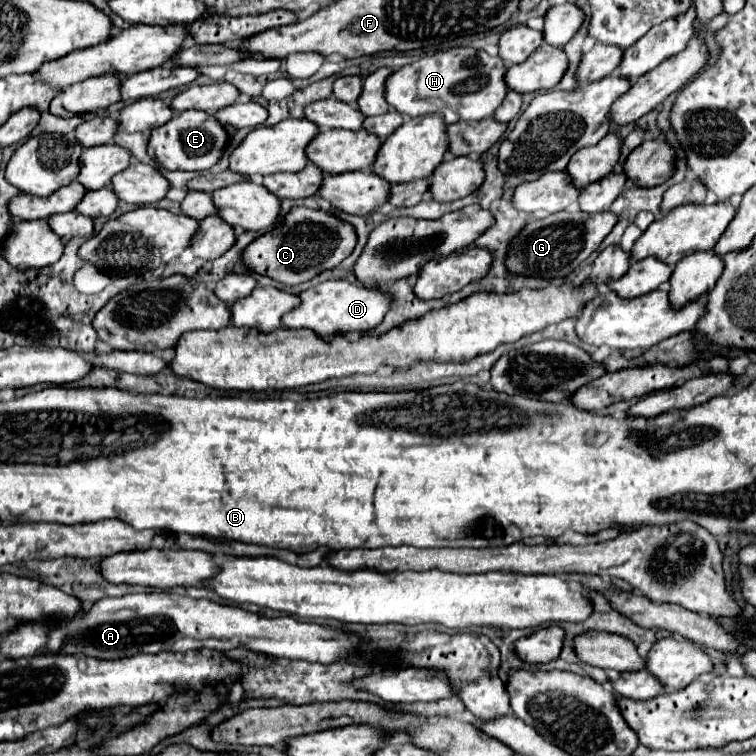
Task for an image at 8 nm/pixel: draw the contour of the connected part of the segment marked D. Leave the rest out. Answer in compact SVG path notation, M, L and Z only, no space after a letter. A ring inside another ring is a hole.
M346 279L318 283L316 287L302 291L300 299L300 307L296 311L286 313L286 319L282 319L282 323L292 329L314 329L322 339L332 339L336 333L350 335L354 331L362 333L376 329L382 323L384 315L390 311L394 301L390 293L384 293L376 287L364 287L362 283L350 283Z

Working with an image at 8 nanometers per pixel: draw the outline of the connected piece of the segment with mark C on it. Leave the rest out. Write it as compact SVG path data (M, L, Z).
M294 207L276 229L264 233L252 241L244 253L242 263L260 275L268 275L284 285L300 285L310 281L314 275L320 275L326 269L338 267L356 247L358 235L354 227L334 213L324 213L320 209Z

